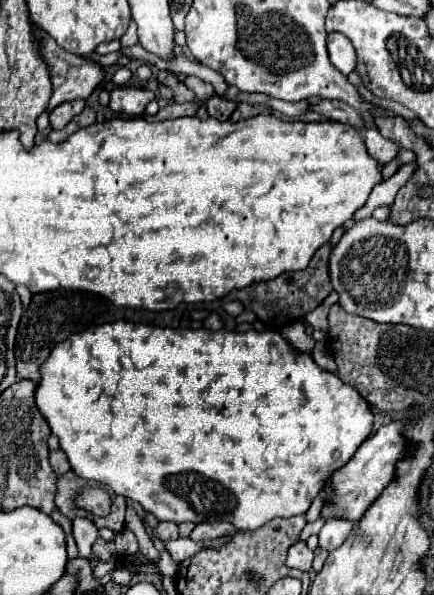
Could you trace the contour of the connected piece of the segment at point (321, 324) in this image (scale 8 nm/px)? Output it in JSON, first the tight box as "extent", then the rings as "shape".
{"extent":[304,292,338,332],"shape":[[[332,292],[314,312],[308,312],[304,316],[304,320],[314,328],[314,330],[322,330],[322,332],[328,332],[328,310],[332,304],[338,302],[338,294]]]}

